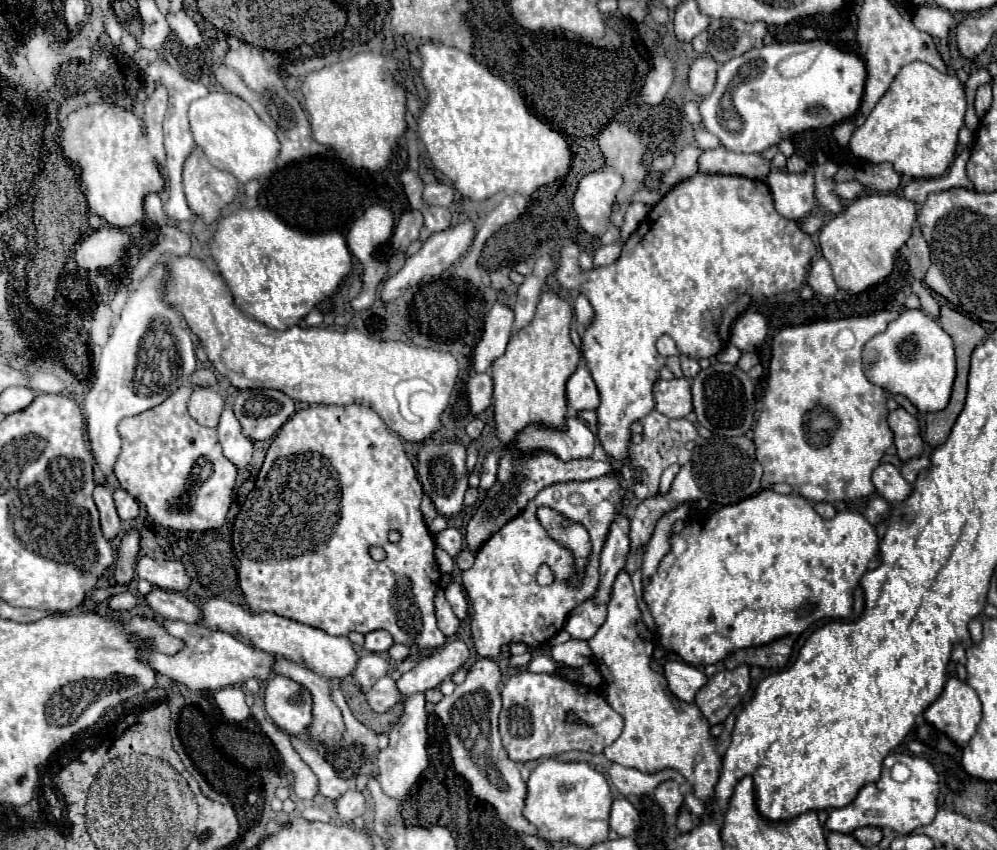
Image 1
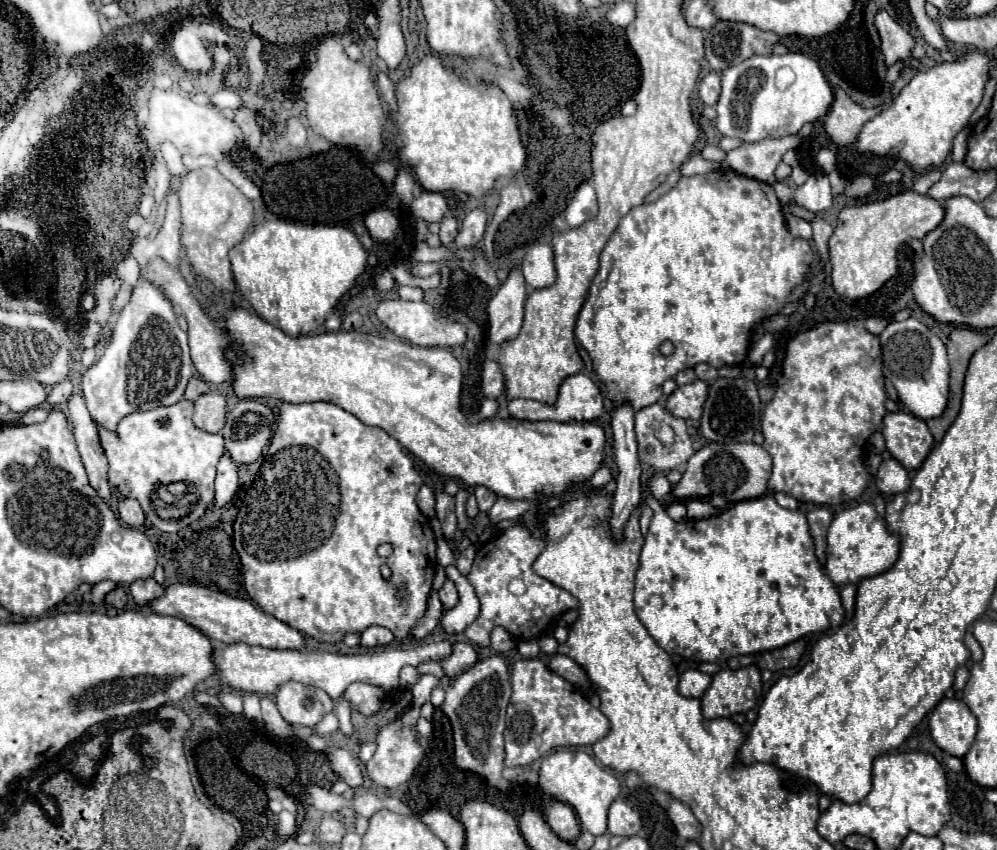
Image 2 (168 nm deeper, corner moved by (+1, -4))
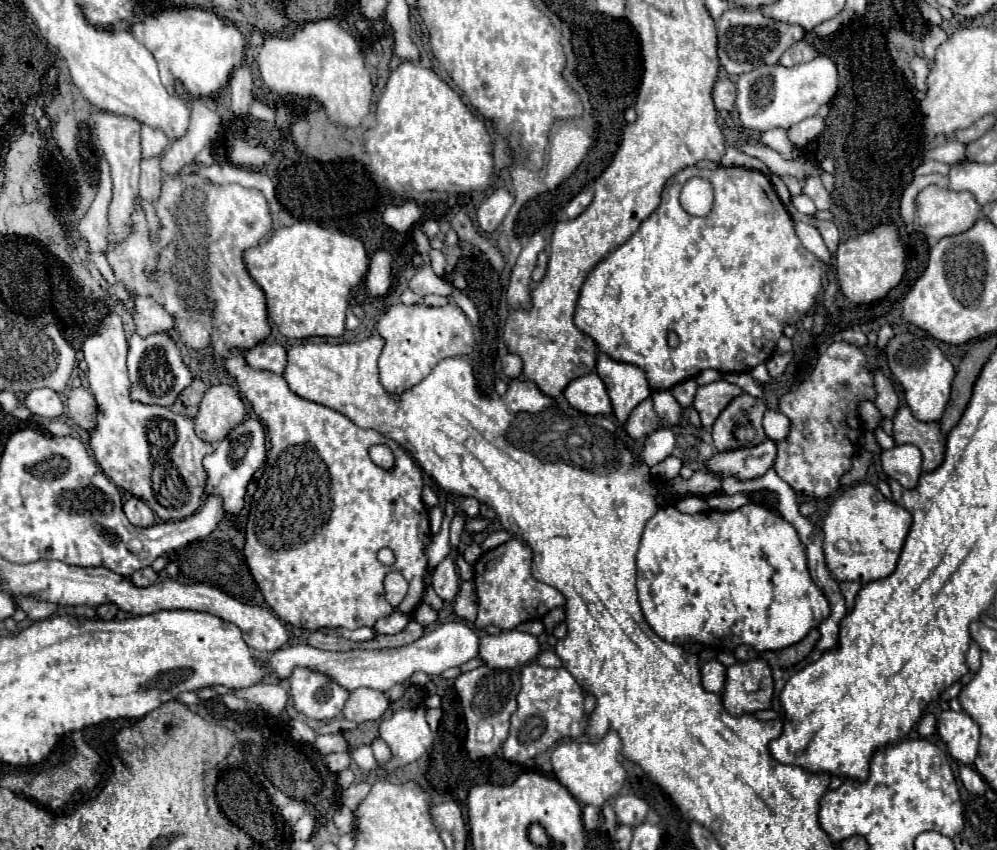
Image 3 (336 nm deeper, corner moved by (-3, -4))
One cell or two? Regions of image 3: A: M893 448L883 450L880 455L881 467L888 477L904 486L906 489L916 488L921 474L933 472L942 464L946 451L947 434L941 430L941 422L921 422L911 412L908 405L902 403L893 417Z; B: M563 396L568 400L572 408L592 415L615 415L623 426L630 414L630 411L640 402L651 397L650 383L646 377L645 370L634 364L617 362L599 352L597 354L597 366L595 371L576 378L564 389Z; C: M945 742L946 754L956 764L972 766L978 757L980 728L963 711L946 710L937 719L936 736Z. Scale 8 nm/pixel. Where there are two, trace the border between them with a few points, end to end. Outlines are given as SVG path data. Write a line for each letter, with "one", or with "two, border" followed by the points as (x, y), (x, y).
A: two, border (895, 445), (912, 443), (920, 451), (922, 457), (921, 469), (923, 472)
B: two, border (595, 370), (605, 386), (611, 403), (612, 413)
C: one

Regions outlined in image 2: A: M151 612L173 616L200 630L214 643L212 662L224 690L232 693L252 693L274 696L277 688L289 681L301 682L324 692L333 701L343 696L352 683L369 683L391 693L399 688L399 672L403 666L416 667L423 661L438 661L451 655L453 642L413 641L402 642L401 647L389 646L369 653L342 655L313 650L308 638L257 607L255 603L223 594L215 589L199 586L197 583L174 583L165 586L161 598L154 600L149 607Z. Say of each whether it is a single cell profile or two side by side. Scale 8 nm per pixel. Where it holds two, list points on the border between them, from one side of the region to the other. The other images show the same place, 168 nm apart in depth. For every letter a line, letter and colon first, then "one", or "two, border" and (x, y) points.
A: two, border (214, 646), (242, 642), (273, 649), (310, 647)

